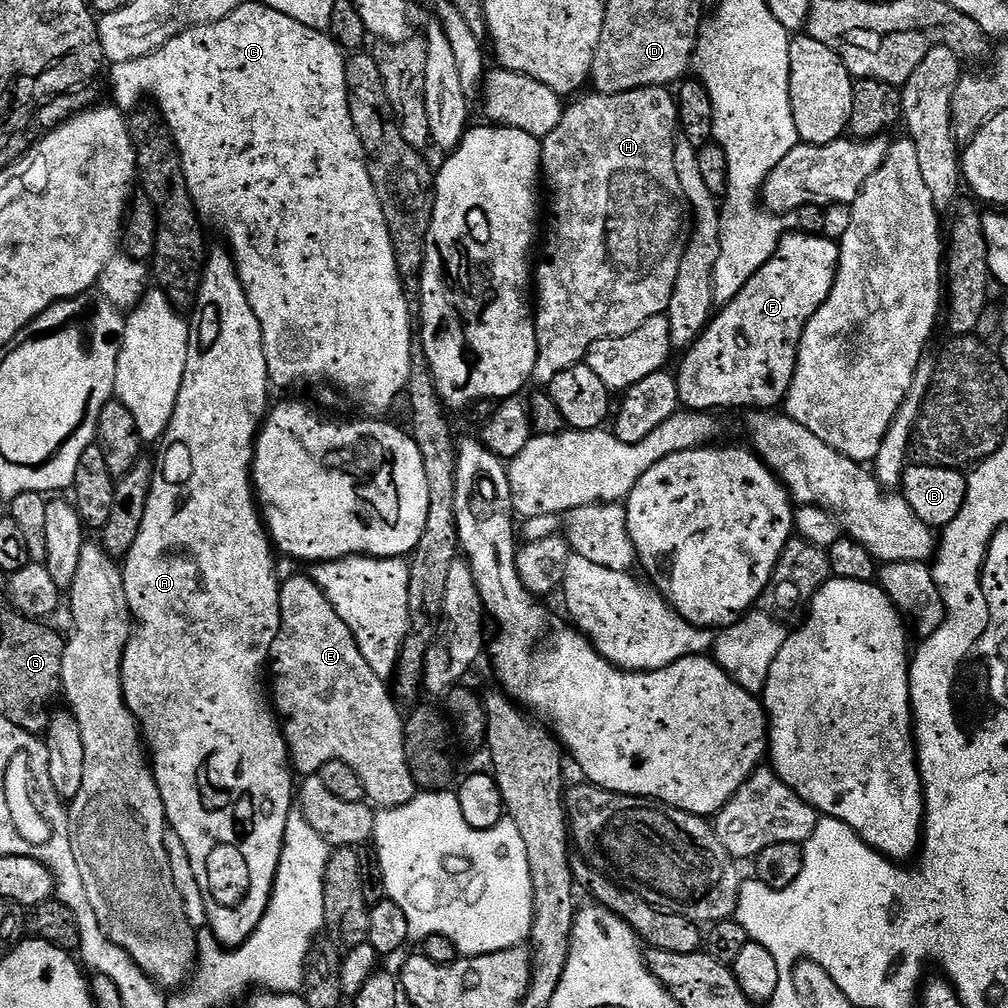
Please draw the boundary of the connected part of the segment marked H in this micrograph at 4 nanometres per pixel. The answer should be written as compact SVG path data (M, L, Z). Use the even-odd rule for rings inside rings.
M667 87L663 88L639 88L638 90L626 90L622 94L602 94L593 91L592 96L581 95L581 100L573 99L571 103L565 107L562 118L558 122L558 126L554 126L554 130L550 135L543 137L542 147L540 149L540 162L542 165L542 180L546 185L546 220L548 216L548 233L543 233L542 248L544 244L544 257L540 260L540 265L534 268L534 315L536 318L536 361L534 362L534 370L531 379L537 380L538 385L547 386L555 376L562 374L562 370L572 368L576 364L581 363L587 357L590 346L594 346L594 342L605 340L606 338L618 338L626 334L634 334L634 330L638 330L638 326L642 326L642 322L650 322L650 318L655 316L663 316L668 311L668 303L674 294L675 279L678 277L679 262L682 260L684 249L682 247L682 233L686 228L686 205L684 198L680 193L677 171L674 170L674 150L675 142L678 137L678 121L676 119L676 97Z

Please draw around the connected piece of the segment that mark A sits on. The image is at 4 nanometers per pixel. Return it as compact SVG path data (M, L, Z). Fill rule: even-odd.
M223 247L221 248L216 248L213 252L211 249L204 261L200 274L200 289L196 292L194 301L194 312L200 317L197 318L196 324L194 320L188 333L188 357L186 374L182 378L182 390L178 390L178 402L174 406L170 426L164 431L164 438L158 444L160 457L154 460L152 485L149 488L149 497L146 498L145 514L138 538L134 538L134 546L122 560L126 598L132 611L134 631L129 636L124 651L120 677L124 683L124 700L132 711L132 717L140 726L143 743L150 753L152 772L156 775L158 790L162 794L164 819L167 827L176 831L176 836L188 855L188 864L192 867L193 878L196 879L195 887L204 900L210 929L212 928L213 934L216 935L215 943L225 949L235 950L247 942L250 934L254 934L272 897L272 887L284 849L286 822L294 811L294 772L290 767L288 744L284 741L277 713L266 691L266 665L272 655L274 638L278 638L280 629L282 584L281 581L276 581L277 557L274 555L274 544L262 519L252 484L252 455L256 449L256 436L260 433L261 423L270 408L266 350L262 342L262 326L250 306L248 295L244 293L244 285L240 283L235 261Z

